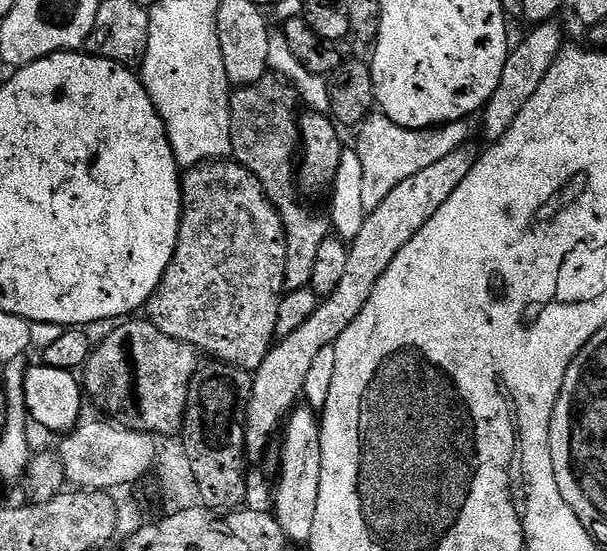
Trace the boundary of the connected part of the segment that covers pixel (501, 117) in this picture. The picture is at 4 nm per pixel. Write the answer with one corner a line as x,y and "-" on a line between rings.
548,22
532,27
531,33
516,48
514,45
508,51
505,70
501,70
501,82
497,82
497,90
481,112
488,141
500,140
506,134
509,126
513,126
514,120
517,119
517,114
521,114
521,106
525,106
525,102
529,102
529,98
537,94
537,86
545,82
545,74
549,74
553,62
565,47
563,32
557,25
558,23

